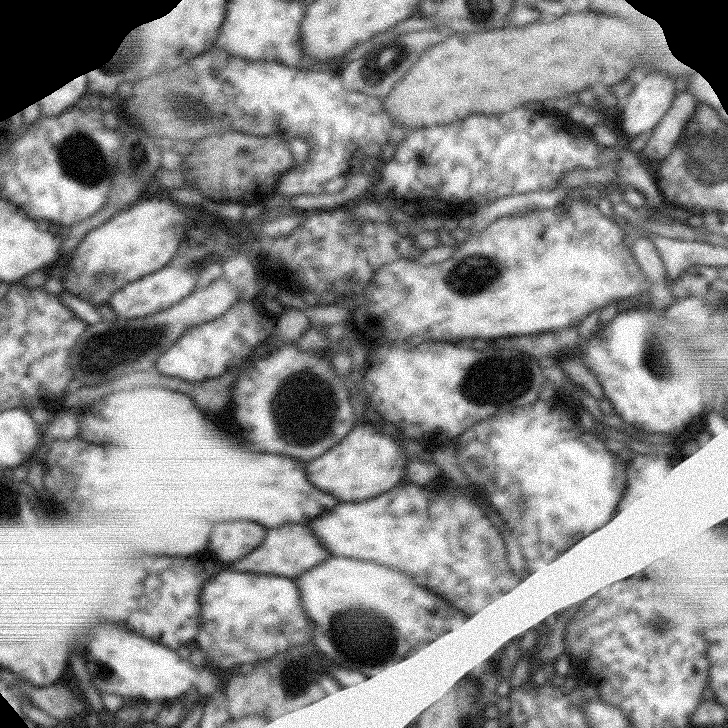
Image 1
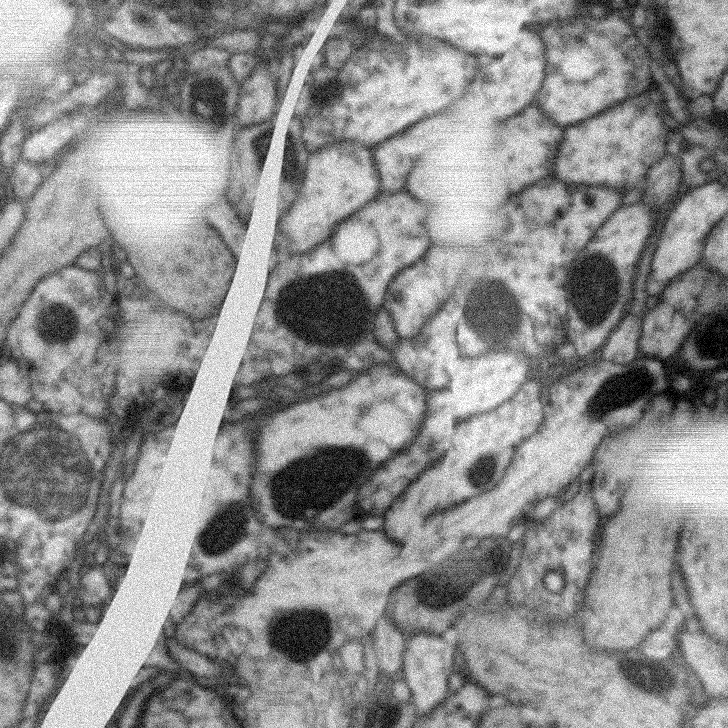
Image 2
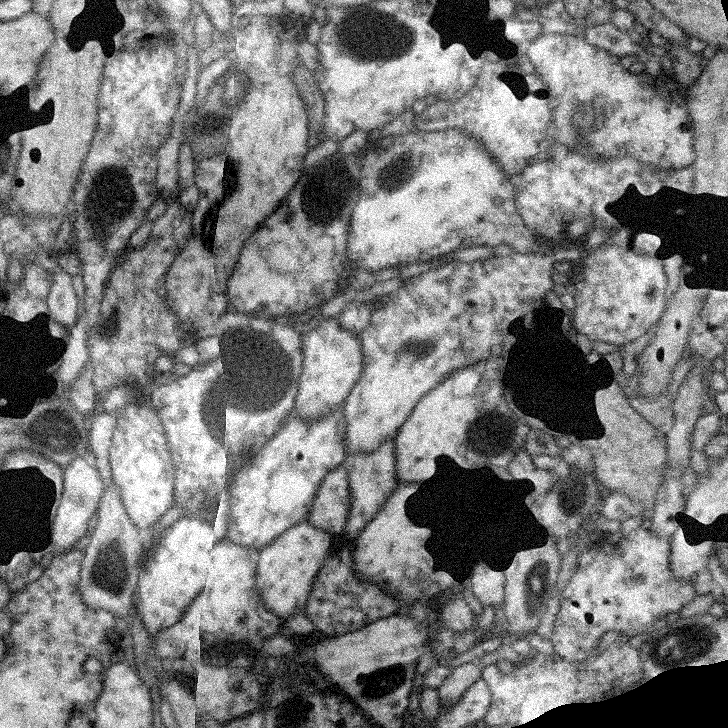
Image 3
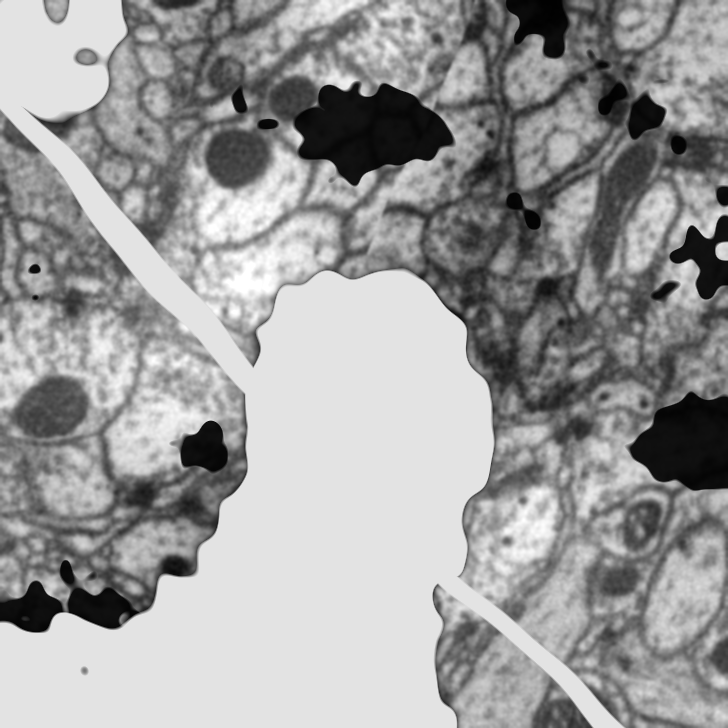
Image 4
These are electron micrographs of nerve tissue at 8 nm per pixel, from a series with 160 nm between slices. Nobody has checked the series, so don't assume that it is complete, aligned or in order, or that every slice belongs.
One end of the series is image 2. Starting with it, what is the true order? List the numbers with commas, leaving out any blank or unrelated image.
2, 3, 1, 4

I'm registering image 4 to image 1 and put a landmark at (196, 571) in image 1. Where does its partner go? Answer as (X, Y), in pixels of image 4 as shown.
(408, 85)

